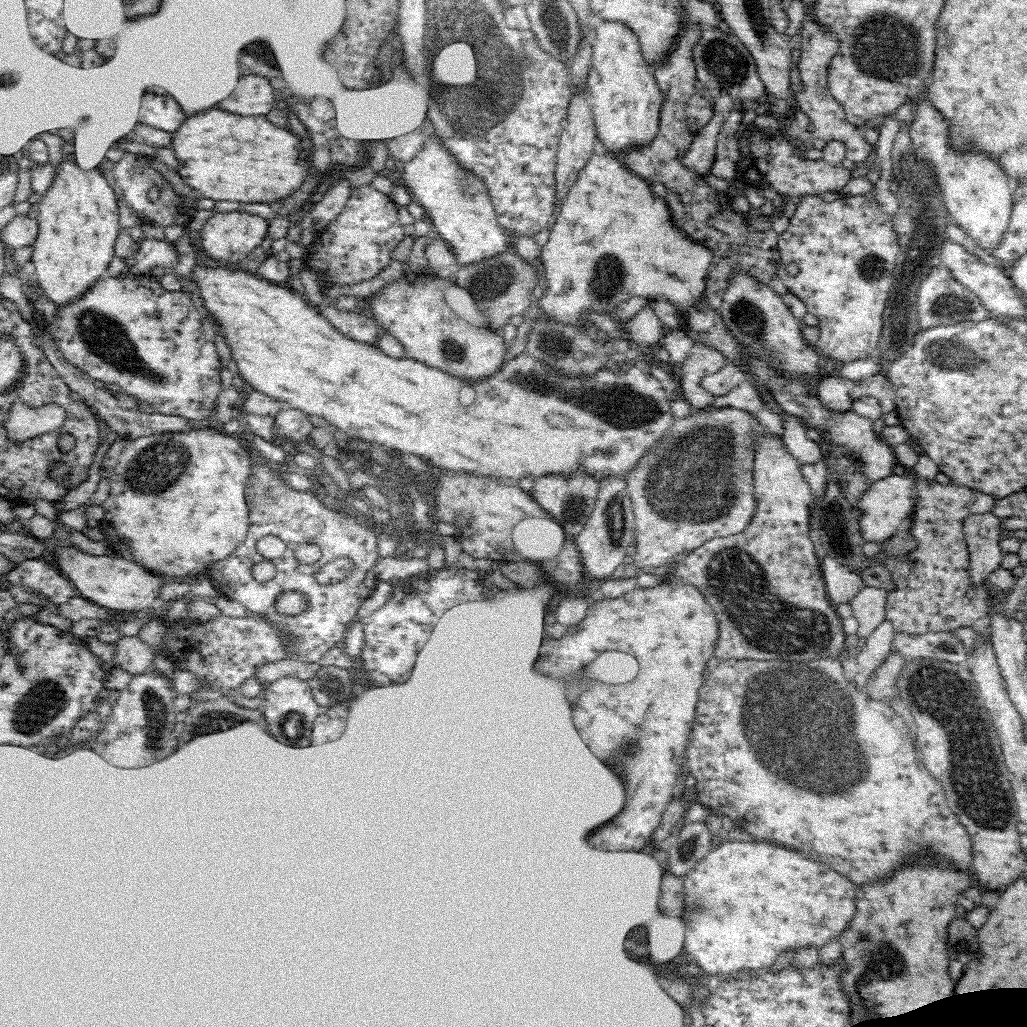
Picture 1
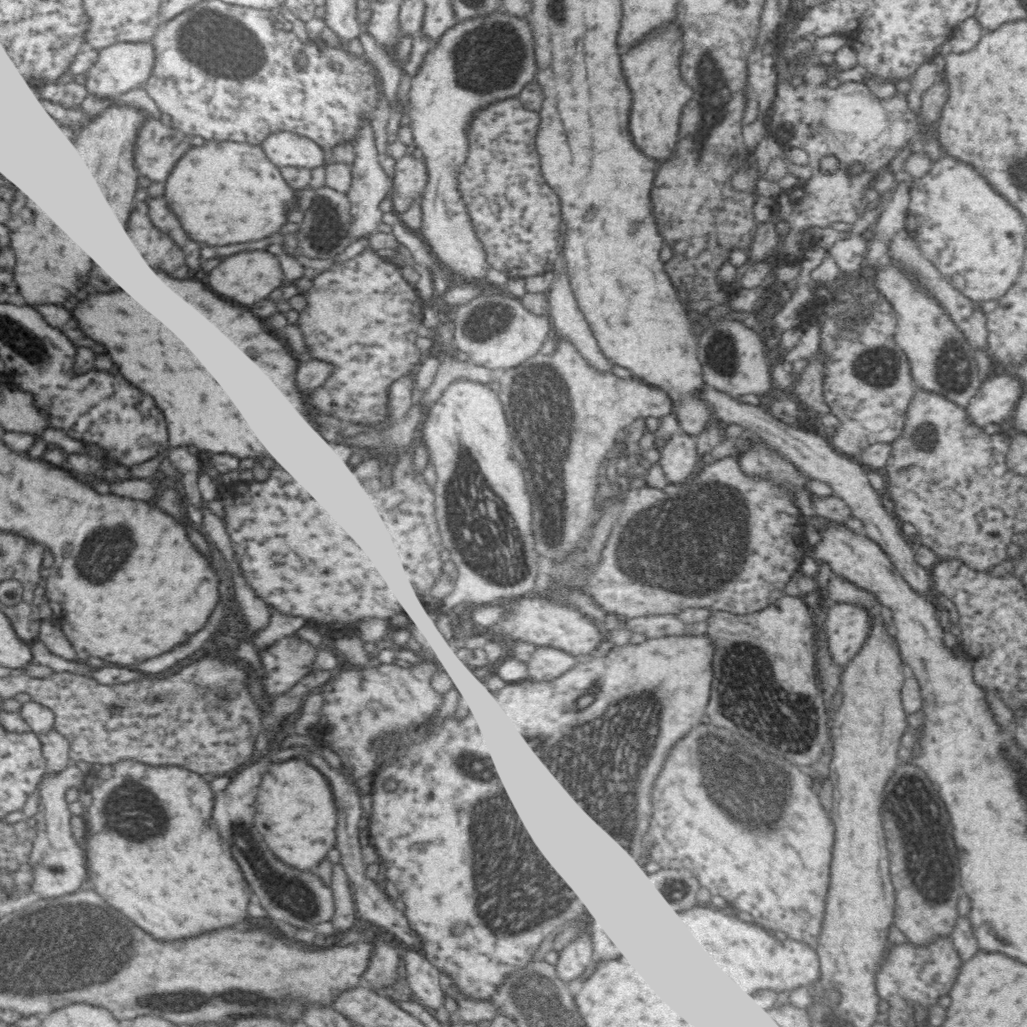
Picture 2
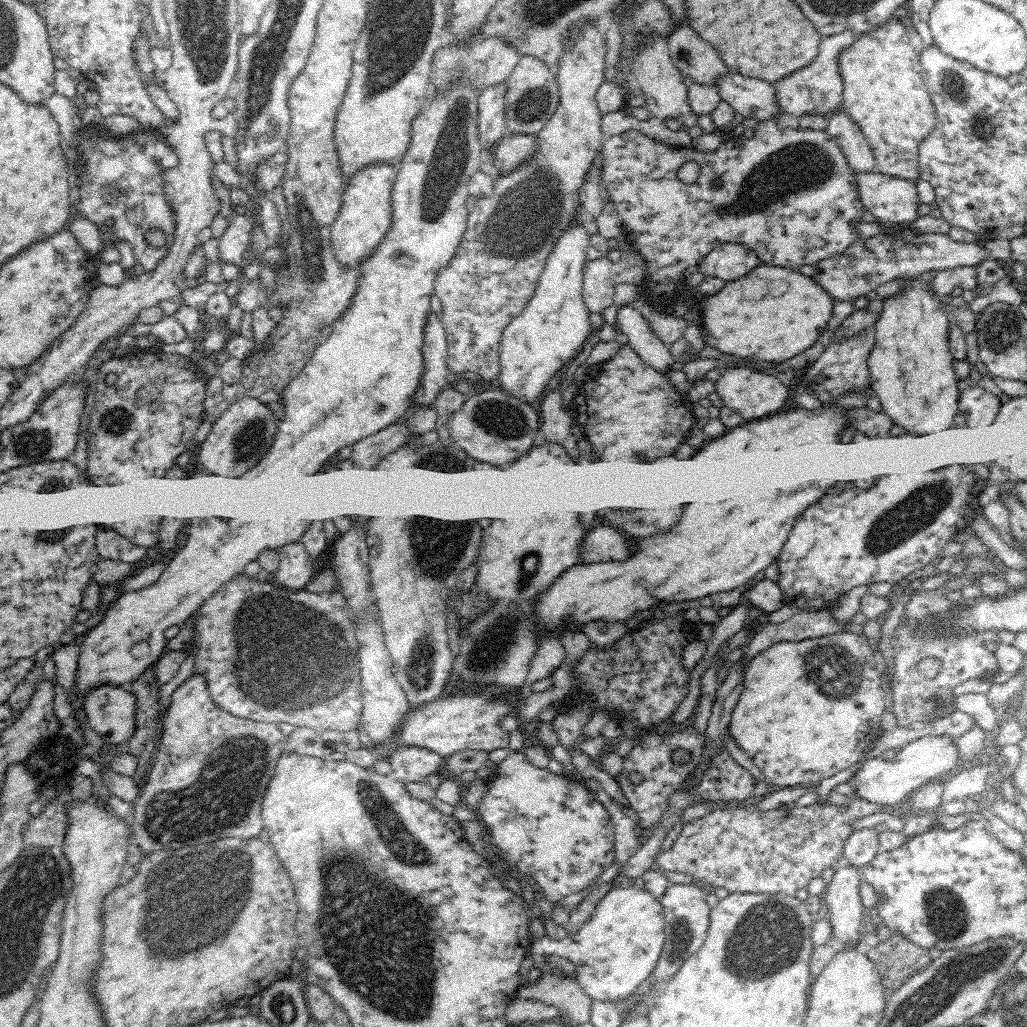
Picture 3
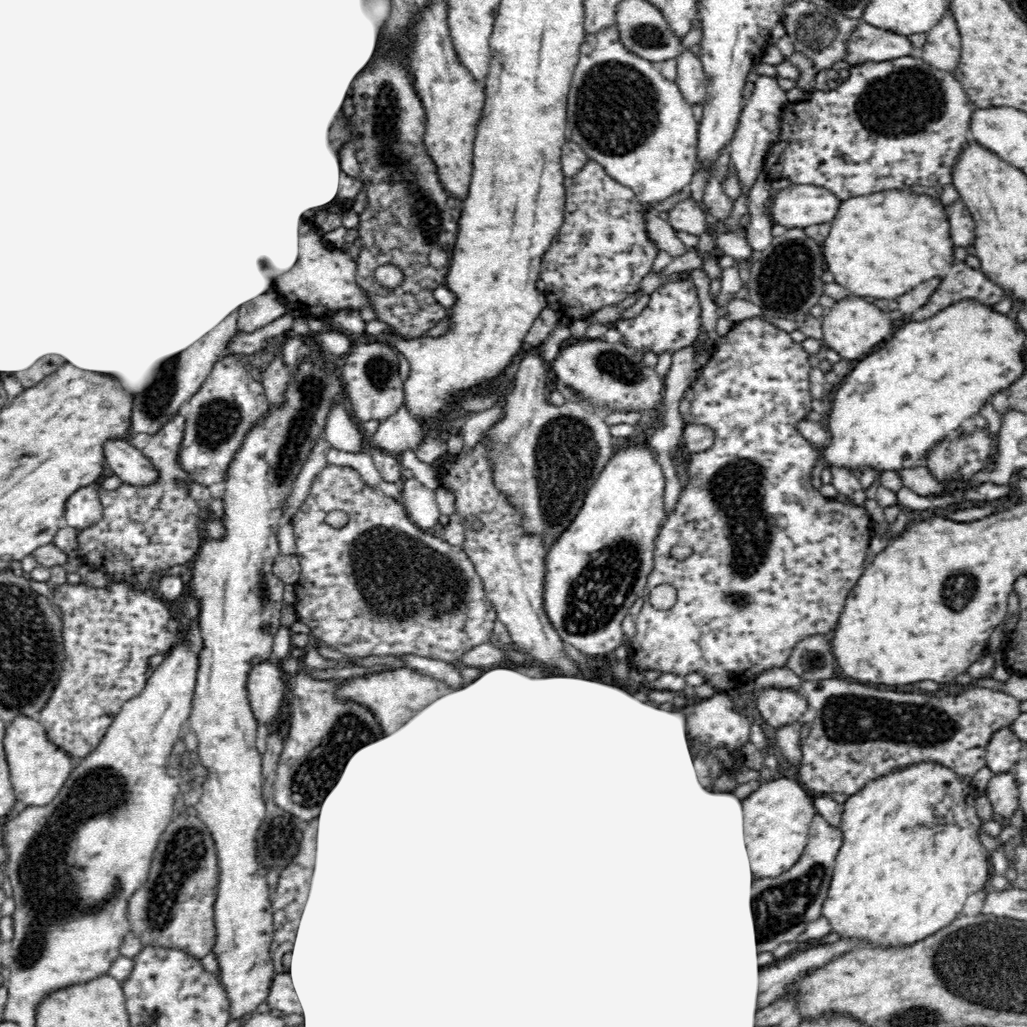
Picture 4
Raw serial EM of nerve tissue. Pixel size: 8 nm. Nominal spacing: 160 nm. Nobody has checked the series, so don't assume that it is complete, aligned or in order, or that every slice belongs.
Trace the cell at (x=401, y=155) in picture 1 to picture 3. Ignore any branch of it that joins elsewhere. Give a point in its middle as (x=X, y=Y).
(x=602, y=276)

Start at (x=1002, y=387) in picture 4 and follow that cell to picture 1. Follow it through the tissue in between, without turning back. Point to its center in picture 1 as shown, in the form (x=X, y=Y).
(x=525, y=422)

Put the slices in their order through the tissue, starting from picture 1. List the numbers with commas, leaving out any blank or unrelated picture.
1, 3, 2, 4

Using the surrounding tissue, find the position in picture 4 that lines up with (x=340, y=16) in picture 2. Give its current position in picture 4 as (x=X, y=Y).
(x=764, y=65)

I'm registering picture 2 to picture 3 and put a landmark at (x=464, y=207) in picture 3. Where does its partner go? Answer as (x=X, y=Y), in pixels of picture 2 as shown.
(x=549, y=112)

